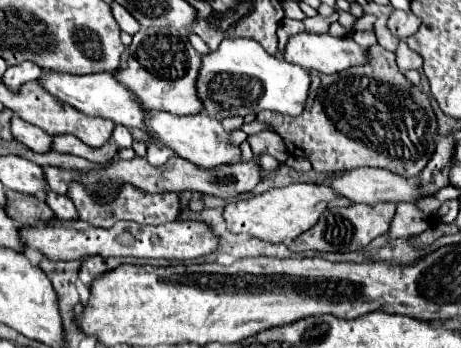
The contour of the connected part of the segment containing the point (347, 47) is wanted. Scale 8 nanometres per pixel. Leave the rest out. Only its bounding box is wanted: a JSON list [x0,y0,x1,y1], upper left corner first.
[283,33,365,73]

